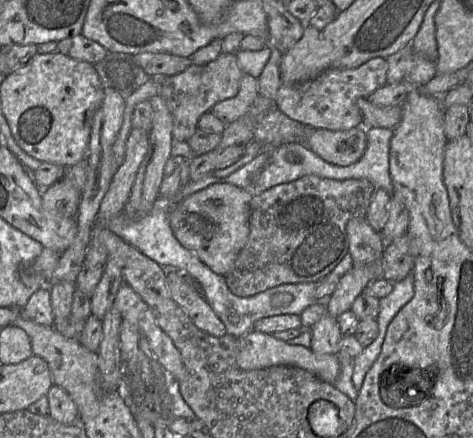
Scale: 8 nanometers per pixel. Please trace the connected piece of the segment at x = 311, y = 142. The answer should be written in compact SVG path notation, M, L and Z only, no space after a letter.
M362 127L342 131L312 129L304 144L328 163L349 166L366 151L366 131Z

